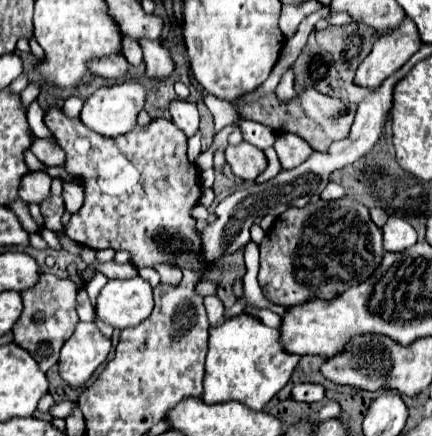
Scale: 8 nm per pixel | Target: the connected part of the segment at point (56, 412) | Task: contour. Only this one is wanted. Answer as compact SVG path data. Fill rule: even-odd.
M61 400L61 402L57 402L49 408L49 414L53 418L67 418L69 412L71 412L71 402L69 400Z

